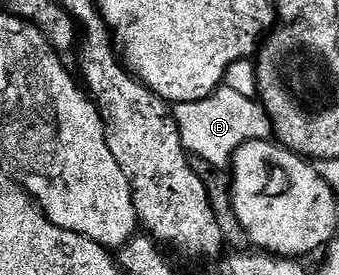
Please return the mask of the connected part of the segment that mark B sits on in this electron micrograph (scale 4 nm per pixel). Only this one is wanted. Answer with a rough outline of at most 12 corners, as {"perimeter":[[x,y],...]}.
{"perimeter":[[221,87],[175,106],[194,157],[227,170],[238,147],[273,136],[259,100]]}

